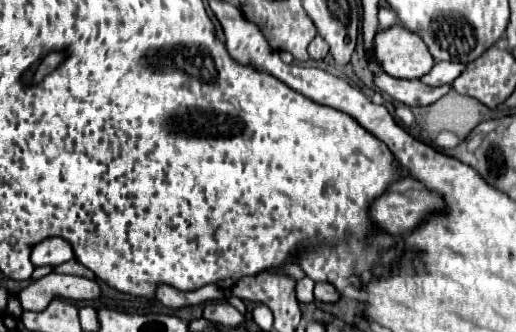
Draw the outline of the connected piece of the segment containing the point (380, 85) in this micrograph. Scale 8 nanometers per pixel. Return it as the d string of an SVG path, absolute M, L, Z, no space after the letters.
M385 72L373 74L373 82L379 92L407 106L427 106L437 102L441 96L445 96L445 92L449 92L449 86L431 88L431 86L425 86L421 80L399 80Z

